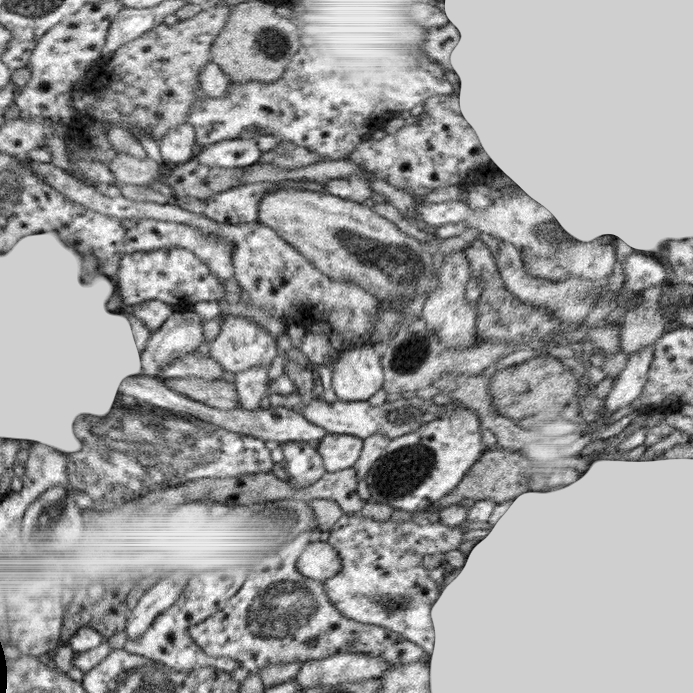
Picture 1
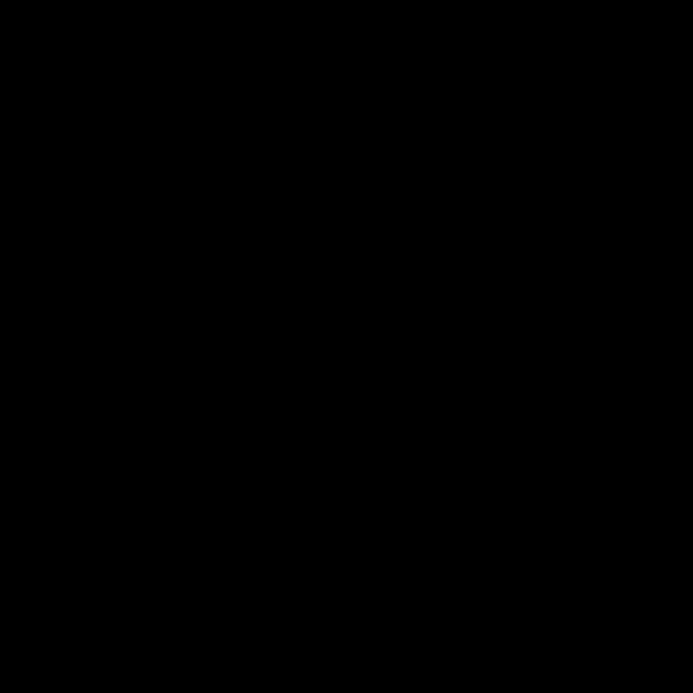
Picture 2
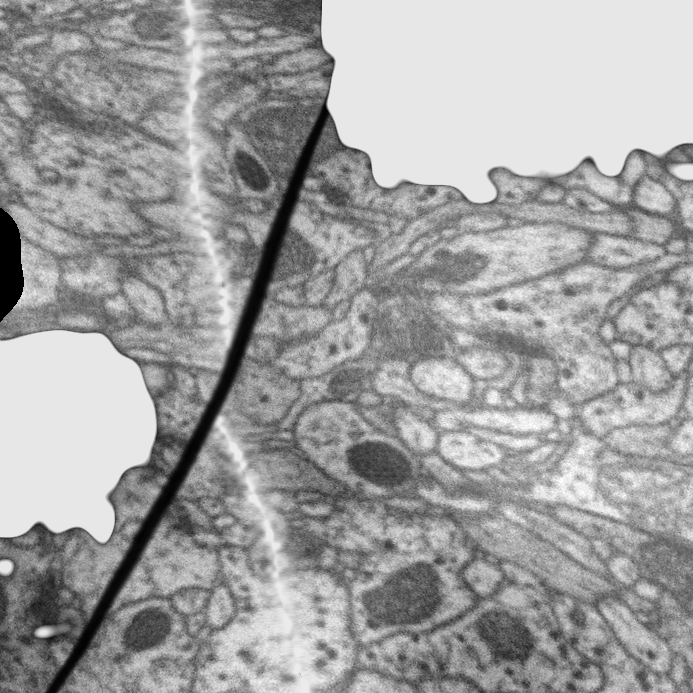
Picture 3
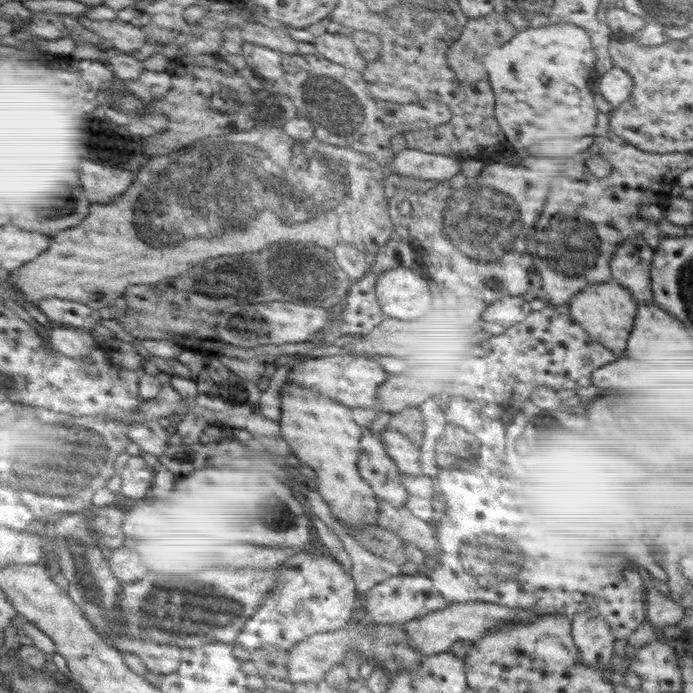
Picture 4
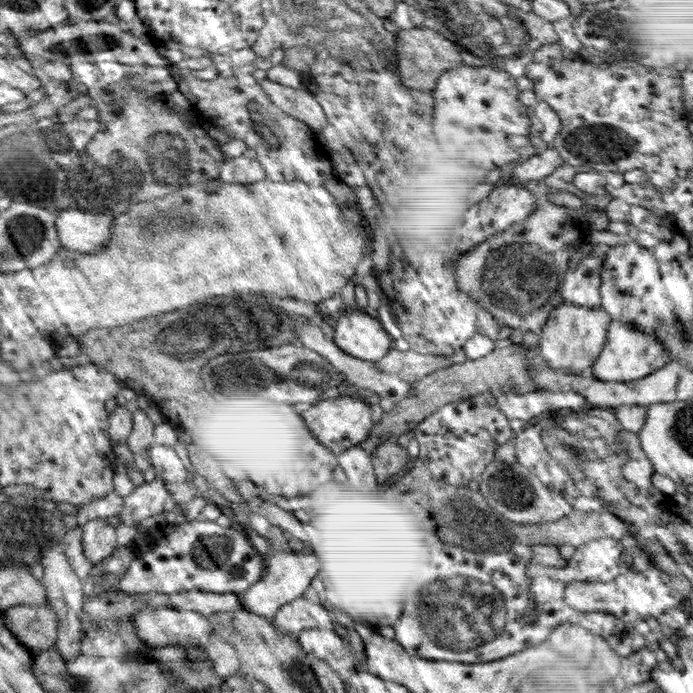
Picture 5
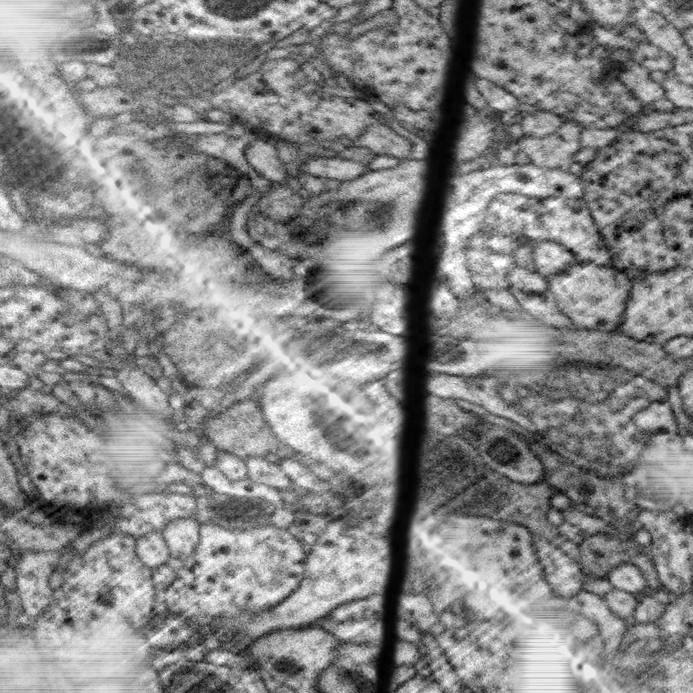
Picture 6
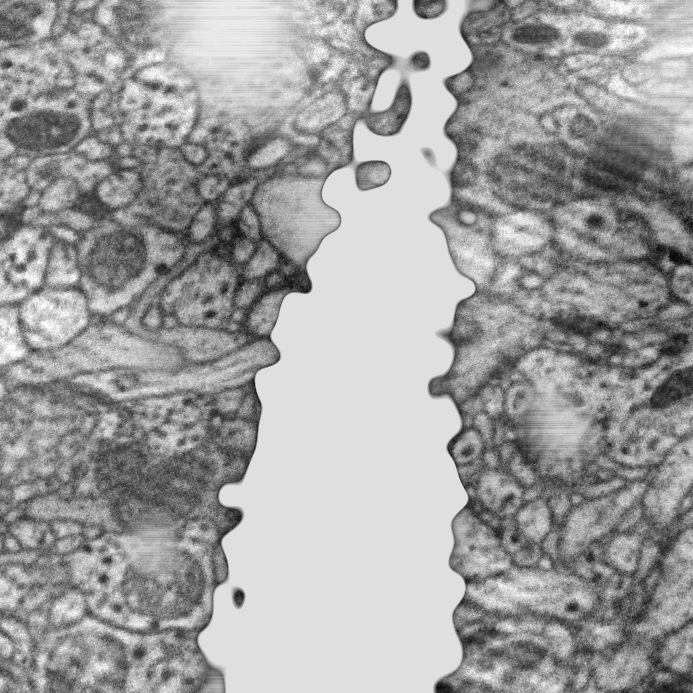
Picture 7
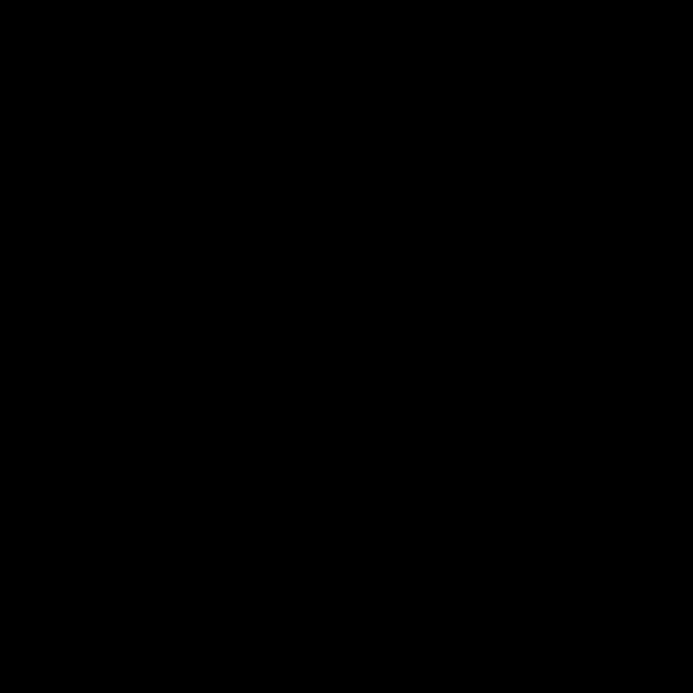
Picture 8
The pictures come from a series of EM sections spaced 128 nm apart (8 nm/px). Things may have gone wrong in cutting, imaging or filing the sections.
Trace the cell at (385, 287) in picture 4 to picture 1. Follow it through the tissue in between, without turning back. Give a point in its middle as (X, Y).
(355, 375)

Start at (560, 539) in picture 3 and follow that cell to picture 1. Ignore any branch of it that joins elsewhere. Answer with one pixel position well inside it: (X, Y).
(340, 486)

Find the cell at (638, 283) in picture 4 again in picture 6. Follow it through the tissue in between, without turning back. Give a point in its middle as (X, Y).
(549, 256)

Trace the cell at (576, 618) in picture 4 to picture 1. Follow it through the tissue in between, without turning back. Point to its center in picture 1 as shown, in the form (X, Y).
(159, 597)

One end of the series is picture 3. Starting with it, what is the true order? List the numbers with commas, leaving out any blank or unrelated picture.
3, 1, 6, 7, 5, 4

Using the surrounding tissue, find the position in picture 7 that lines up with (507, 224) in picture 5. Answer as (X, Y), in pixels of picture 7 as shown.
(132, 205)

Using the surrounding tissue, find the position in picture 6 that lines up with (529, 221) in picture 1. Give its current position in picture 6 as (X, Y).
(208, 175)

